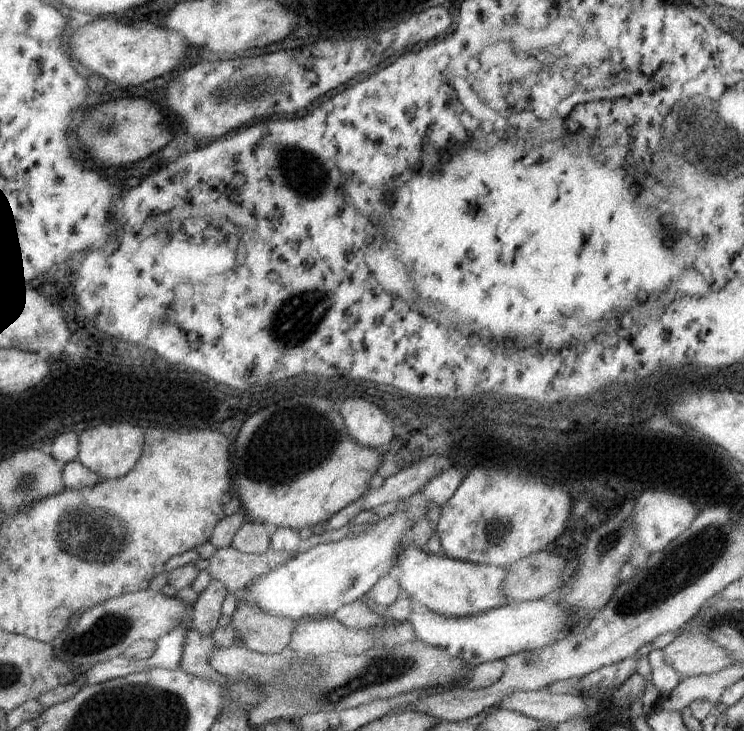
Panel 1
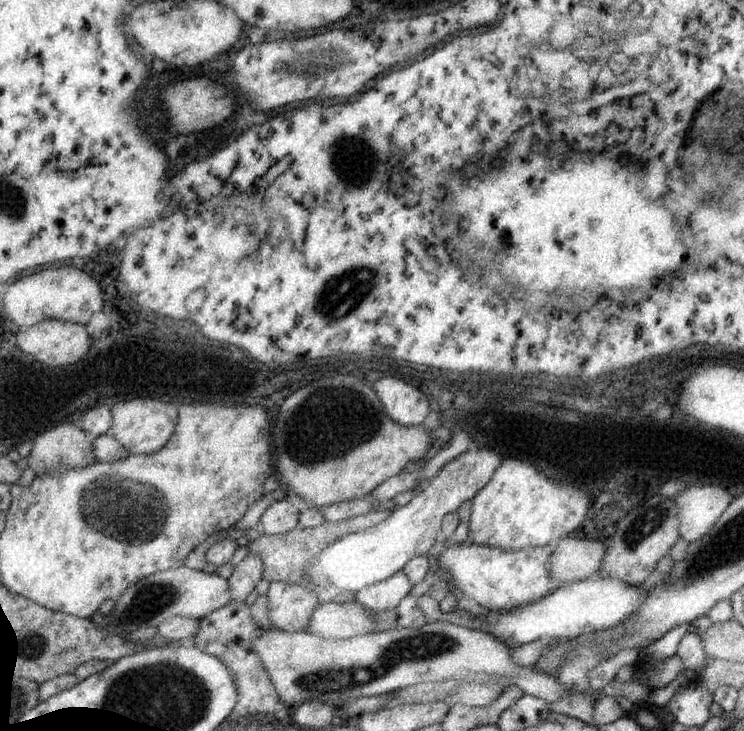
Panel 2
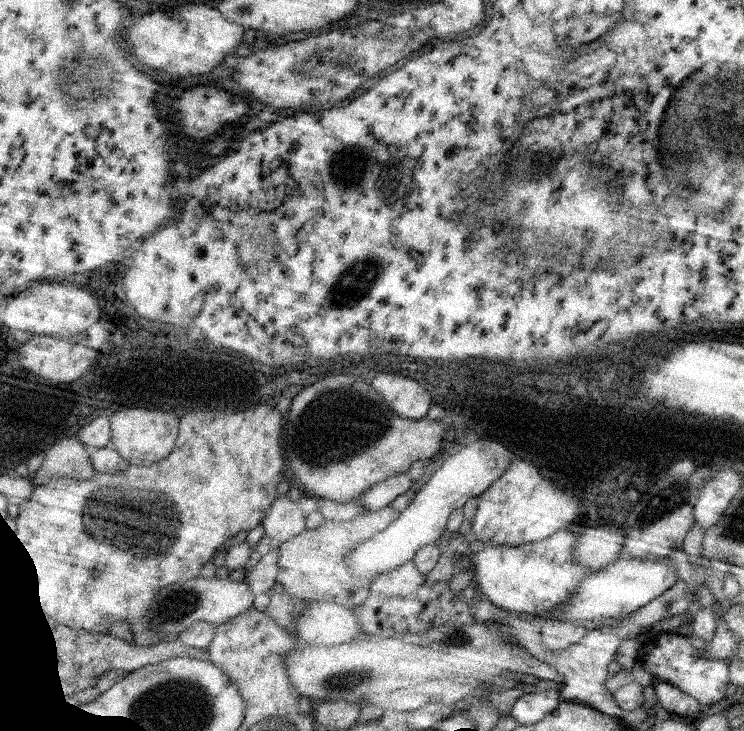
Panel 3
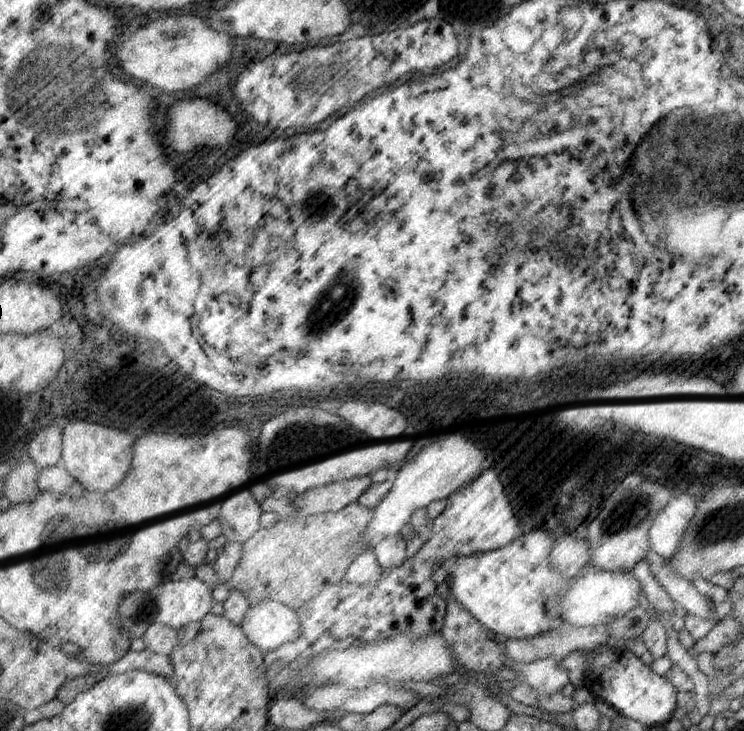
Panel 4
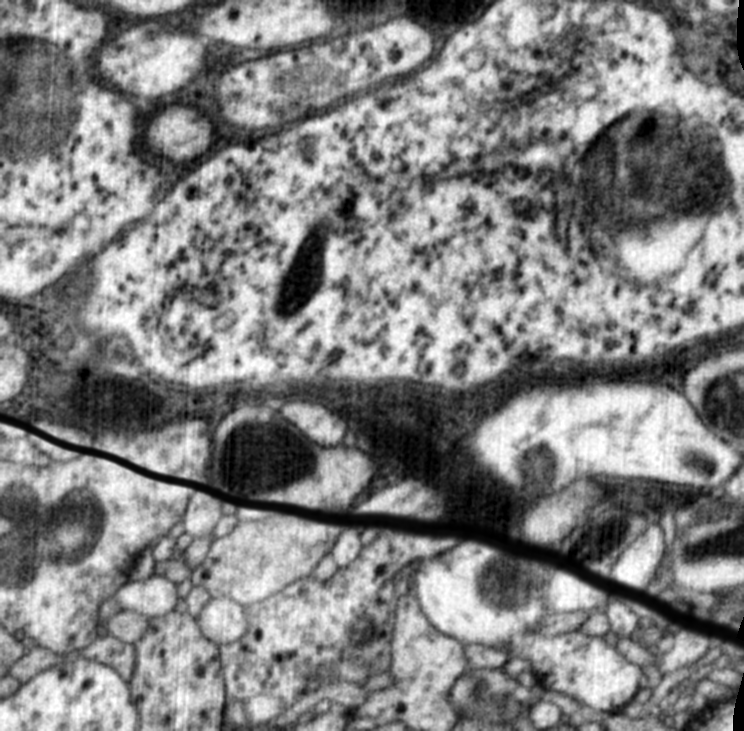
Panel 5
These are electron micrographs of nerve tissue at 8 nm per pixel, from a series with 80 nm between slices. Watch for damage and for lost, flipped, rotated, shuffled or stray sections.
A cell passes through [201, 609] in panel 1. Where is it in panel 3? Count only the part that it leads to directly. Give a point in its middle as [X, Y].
[261, 578]

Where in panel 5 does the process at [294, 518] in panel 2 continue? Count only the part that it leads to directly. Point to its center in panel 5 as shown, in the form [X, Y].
[202, 512]

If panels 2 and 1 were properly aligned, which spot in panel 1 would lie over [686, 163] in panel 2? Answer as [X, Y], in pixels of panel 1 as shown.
[646, 174]

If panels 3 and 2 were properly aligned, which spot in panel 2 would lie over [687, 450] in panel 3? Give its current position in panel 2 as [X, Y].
[682, 466]

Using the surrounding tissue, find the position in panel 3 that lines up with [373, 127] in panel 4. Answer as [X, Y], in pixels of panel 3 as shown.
[401, 102]

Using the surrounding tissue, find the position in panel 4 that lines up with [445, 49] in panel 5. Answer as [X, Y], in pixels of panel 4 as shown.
[475, 51]

